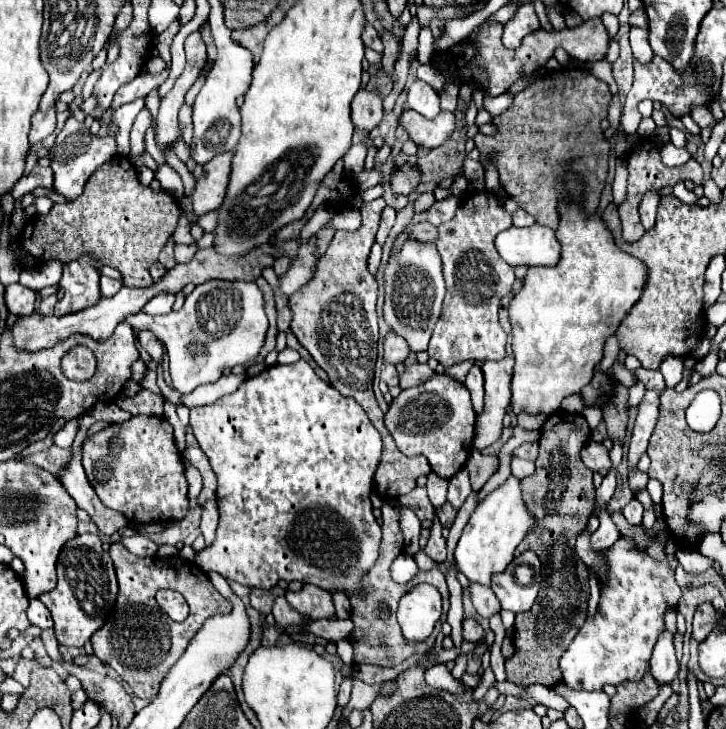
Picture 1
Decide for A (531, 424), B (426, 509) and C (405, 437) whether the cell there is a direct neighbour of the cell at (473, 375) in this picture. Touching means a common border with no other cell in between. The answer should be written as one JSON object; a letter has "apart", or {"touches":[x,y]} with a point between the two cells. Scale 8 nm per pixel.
{"A":"apart","B":"apart","C":{"touches":[470,398]}}

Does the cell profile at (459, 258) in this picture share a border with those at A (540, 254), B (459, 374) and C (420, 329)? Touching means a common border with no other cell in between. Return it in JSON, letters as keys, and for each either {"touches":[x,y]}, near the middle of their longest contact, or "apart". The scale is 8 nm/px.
{"A":{"touches":[497,249]},"B":{"touches":[461,362]},"C":{"touches":[444,294]}}

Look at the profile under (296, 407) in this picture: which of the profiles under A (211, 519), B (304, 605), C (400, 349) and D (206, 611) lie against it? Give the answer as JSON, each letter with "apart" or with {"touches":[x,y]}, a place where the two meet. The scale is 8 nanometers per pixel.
{"A":{"touches":[218,522]},"B":{"touches":[319,586]},"C":"apart","D":{"touches":[200,567]}}

